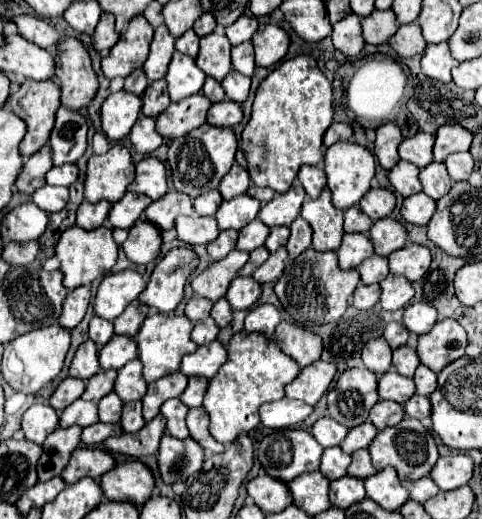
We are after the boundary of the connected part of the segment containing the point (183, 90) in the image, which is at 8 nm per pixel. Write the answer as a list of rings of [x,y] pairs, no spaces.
[[[175,52],[173,58],[171,58],[165,80],[169,84],[171,102],[177,102],[177,100],[183,100],[187,96],[201,92],[203,82],[205,82],[205,74],[195,64],[195,60],[191,56]]]

